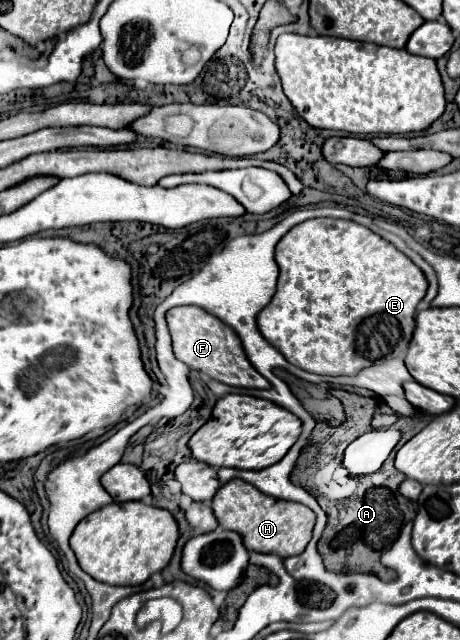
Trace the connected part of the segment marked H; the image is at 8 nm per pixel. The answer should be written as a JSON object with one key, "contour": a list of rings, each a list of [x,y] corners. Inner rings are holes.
{"contour":[[[239,478],[223,484],[217,490],[211,506],[219,520],[219,526],[225,530],[239,532],[243,536],[245,548],[249,548],[249,552],[277,554],[281,558],[301,554],[305,550],[305,546],[309,544],[311,532],[315,526],[315,514],[311,508],[301,506],[297,502],[271,498]]]}

